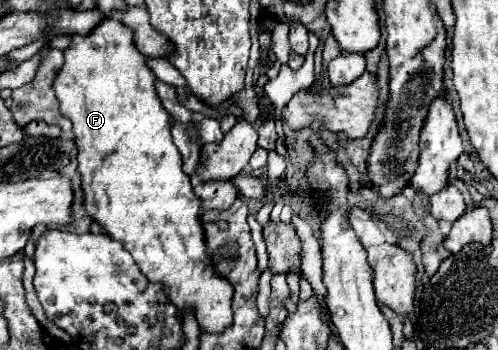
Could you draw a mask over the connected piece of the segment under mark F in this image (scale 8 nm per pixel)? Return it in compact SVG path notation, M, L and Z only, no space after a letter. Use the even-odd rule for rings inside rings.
M104 18L88 36L72 36L72 46L64 52L66 62L54 80L60 112L72 120L76 136L84 208L112 238L130 250L150 282L162 282L166 286L170 302L180 314L194 308L202 332L224 332L232 324L232 286L214 272L204 256L206 242L200 222L200 198L194 194L190 178L182 172L182 156L170 136L168 112L156 96L156 76L146 66L146 58L136 50L132 36L132 30L116 18Z

